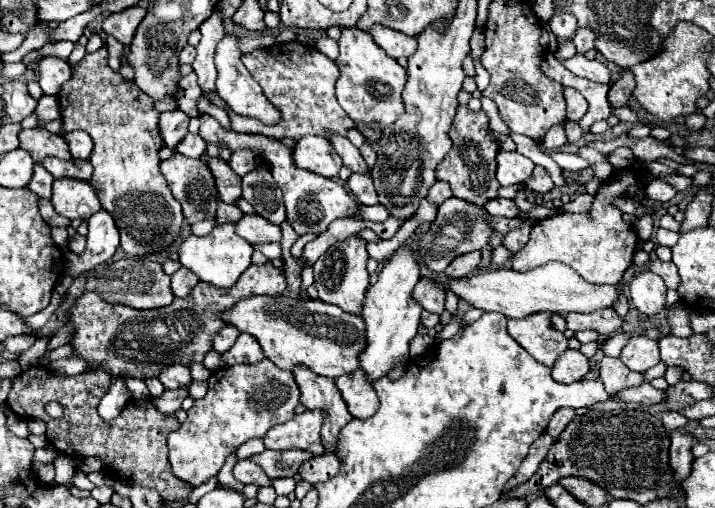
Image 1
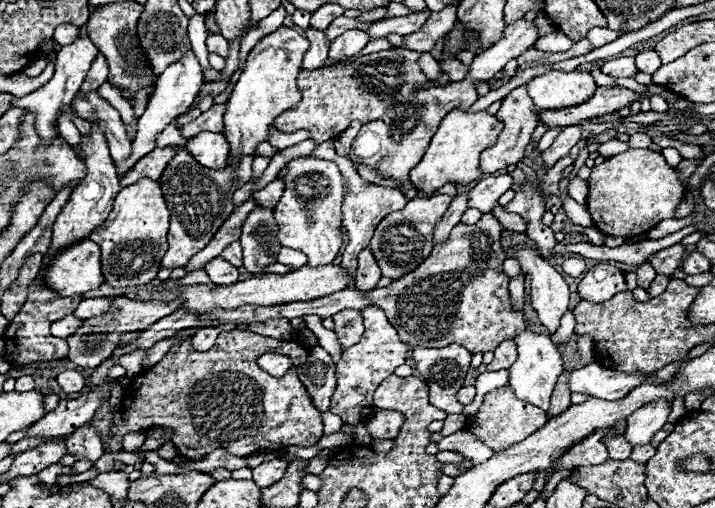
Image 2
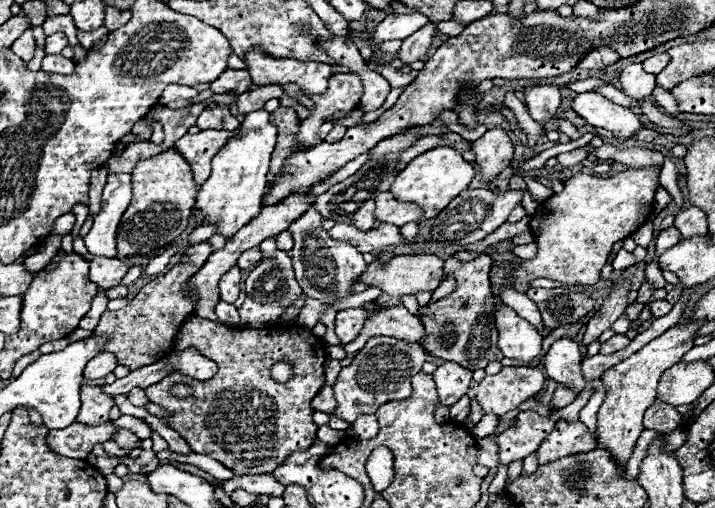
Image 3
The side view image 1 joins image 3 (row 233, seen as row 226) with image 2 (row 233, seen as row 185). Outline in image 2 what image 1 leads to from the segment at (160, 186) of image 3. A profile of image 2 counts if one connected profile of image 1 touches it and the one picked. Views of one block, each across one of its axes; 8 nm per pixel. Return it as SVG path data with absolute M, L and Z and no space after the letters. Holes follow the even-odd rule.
M142 178L116 194L110 216L90 234L102 248L102 276L110 286L150 284L158 276L160 262L168 250L168 218L170 212L156 180Z

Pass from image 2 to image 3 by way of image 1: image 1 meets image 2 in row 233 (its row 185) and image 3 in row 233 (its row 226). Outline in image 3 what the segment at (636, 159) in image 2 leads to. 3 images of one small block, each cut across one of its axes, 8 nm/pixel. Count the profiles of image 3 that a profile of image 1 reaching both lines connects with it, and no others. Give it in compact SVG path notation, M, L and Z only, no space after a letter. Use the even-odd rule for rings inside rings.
M648 166L644 170L626 170L612 178L600 178L594 174L574 174L566 184L564 190L546 198L536 212L532 214L530 230L536 238L538 252L530 260L522 260L518 268L512 272L512 284L516 292L528 292L532 286L530 282L536 278L550 278L564 284L580 284L580 286L594 286L601 279L602 266L606 264L606 256L612 250L614 242L620 242L634 234L652 214L654 204L654 190L658 188L658 172L660 168Z

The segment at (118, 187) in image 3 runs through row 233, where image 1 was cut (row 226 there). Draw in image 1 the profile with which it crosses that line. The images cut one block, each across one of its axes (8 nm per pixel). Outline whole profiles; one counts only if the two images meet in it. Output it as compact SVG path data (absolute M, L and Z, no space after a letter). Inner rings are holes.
M98 210L88 220L88 246L84 254L66 254L66 274L72 278L78 278L86 274L88 270L94 270L98 264L104 264L110 260L118 248L120 234L114 224L114 218L106 210Z

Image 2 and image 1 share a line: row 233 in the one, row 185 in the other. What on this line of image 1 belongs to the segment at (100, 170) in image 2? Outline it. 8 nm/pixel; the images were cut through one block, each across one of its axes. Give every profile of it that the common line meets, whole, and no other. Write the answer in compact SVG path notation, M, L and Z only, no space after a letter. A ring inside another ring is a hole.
M56 178L52 186L52 204L60 216L70 220L88 220L102 208L98 192L90 186L90 182L78 178Z

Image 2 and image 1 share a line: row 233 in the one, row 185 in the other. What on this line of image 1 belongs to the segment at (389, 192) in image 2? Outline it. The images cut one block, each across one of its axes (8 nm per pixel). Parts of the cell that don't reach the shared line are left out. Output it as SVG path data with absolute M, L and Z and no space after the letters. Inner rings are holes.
M354 172L354 174L346 180L346 186L348 186L348 190L350 190L354 196L358 196L360 204L366 204L366 206L378 204L378 194L376 194L376 190L374 190L374 184L372 184L372 178L370 178L368 172L366 172L366 174Z

